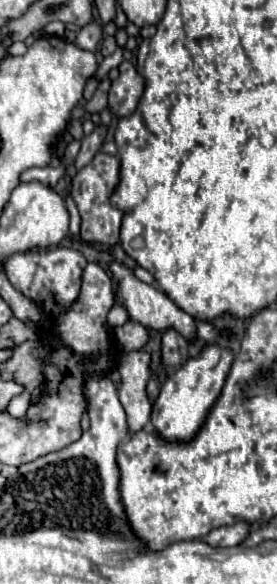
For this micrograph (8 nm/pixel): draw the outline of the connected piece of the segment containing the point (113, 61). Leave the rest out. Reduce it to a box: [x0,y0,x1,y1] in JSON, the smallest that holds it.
[96,47,123,81]

